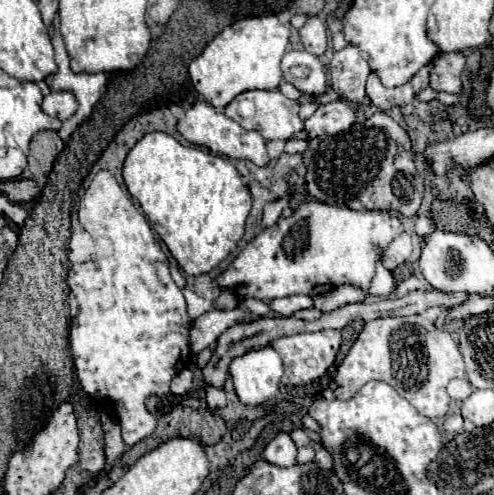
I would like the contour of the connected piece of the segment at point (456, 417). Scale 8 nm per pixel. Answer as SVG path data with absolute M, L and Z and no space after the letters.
M451 414L451 416L447 416L445 422L443 422L443 428L445 428L447 432L451 432L451 434L463 432L463 416L461 416L461 414Z

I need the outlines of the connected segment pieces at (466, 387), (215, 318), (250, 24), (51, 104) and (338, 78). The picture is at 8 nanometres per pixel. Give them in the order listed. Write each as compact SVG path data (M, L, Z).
M461 378L461 380L451 380L447 386L447 392L453 400L465 400L473 392L473 388L465 378Z
M235 308L235 310L229 310L229 312L211 310L207 314L201 314L199 318L193 320L193 326L191 326L191 338L189 338L191 350L195 354L199 354L203 348L213 344L225 328L229 328L237 322L251 322L255 318L257 318L255 314L245 312L241 308Z
M255 16L237 20L231 26L227 26L221 34L217 34L205 50L189 64L189 76L199 94L205 96L213 108L225 108L237 94L245 90L277 90L283 82L283 74L279 68L279 62L289 46L289 28L283 26L275 16Z
M51 92L43 98L43 104L41 104L41 110L47 114L47 116L53 116L53 118L59 118L61 122L71 118L77 110L77 100L71 92Z
M347 44L343 50L335 52L329 64L331 88L345 100L359 104L365 100L365 82L371 74L367 60L361 58L355 44Z

